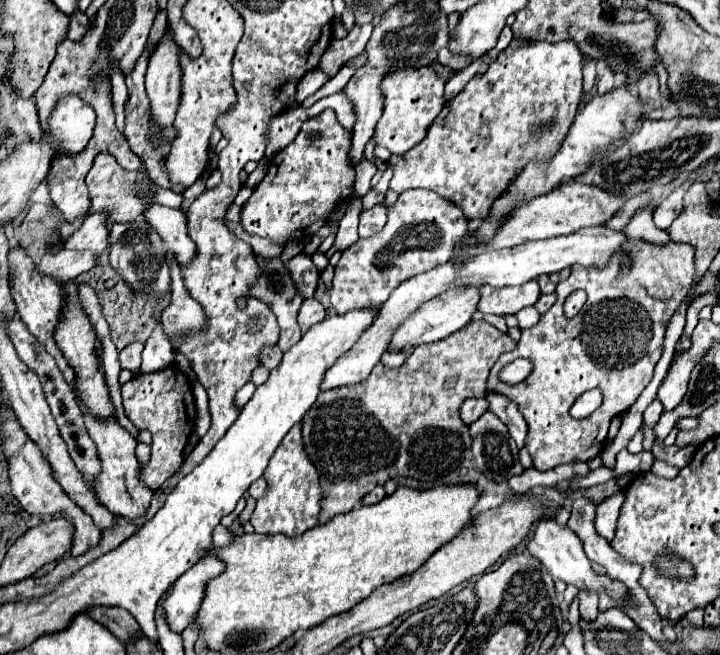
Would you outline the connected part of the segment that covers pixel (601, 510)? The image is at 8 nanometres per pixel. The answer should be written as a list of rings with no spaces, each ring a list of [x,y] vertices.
[[[614,494],[597,506],[597,518],[595,518],[595,530],[607,538],[613,540],[616,530],[616,522],[619,510],[625,499],[625,494]]]

